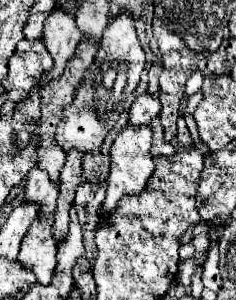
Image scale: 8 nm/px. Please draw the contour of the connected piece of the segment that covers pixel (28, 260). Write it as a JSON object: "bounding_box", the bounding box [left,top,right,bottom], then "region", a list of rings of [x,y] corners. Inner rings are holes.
{"bounding_box":[17,216,57,284],"region":[[[37,216],[29,226],[17,260],[31,268],[37,276],[39,284],[49,284],[55,270],[55,254],[57,254],[57,238],[53,236],[53,218]]]}

